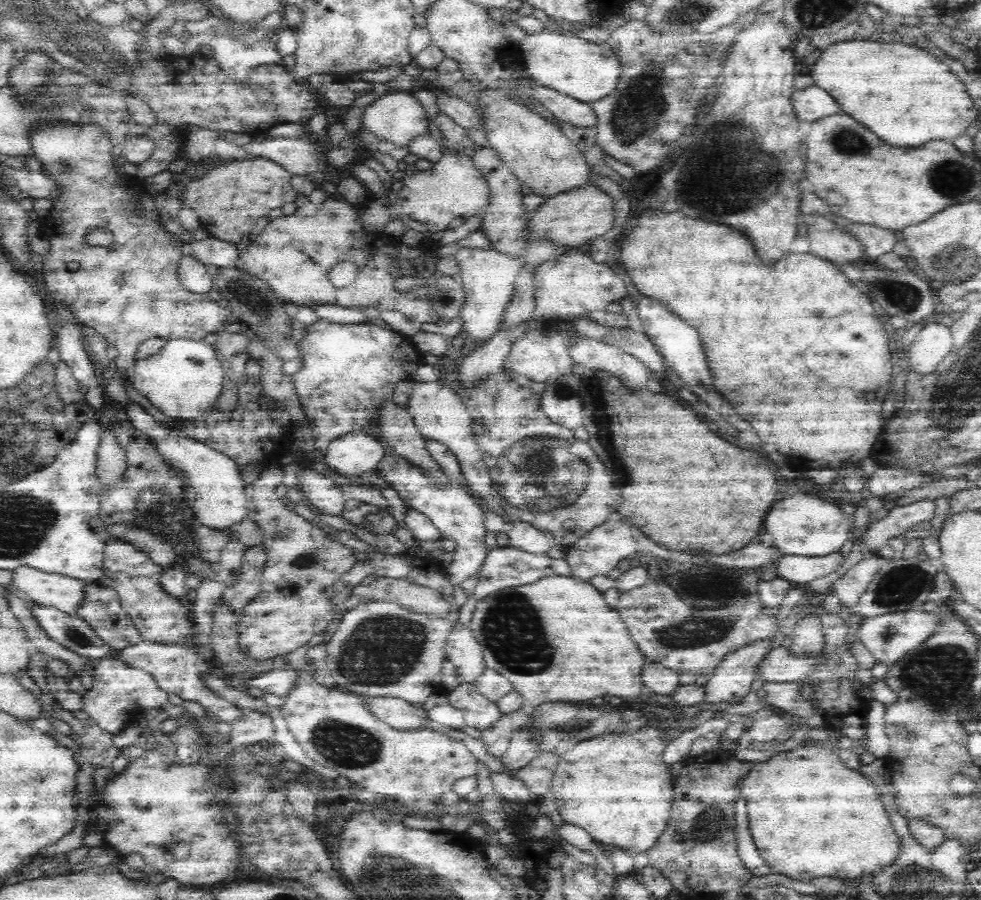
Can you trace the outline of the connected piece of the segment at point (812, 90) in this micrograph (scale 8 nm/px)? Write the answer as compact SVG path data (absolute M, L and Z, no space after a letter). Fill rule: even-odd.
M816 84L795 90L792 100L797 118L809 123L814 123L824 116L832 116L838 110L834 99Z

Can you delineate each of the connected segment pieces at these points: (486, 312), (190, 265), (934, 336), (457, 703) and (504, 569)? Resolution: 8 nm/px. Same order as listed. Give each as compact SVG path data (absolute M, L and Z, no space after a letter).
M462 248L456 254L457 276L464 293L460 311L464 317L464 331L468 341L484 344L499 328L505 310L515 292L516 275L525 260L518 261L493 249Z
M183 254L177 266L179 283L194 294L207 295L214 288L214 272L198 260Z
M932 322L923 324L906 352L911 372L919 375L936 372L938 365L948 356L951 332L948 326Z
M464 682L458 685L449 692L447 698L452 706L463 712L465 724L481 734L492 729L508 715L502 712L497 702L488 700L479 693L473 683Z
M510 546L503 548L494 548L489 551L485 561L479 568L478 581L474 590L470 592L470 596L466 598L466 602L460 607L459 618L462 622L470 624L472 614L476 610L476 604L480 600L486 599L486 596L502 590L502 588L512 588L519 584L528 584L530 581L538 580L538 577L545 574L557 573L560 576L570 576L571 570L568 563L564 559L551 558L545 553L542 554L528 554L527 552L520 552Z

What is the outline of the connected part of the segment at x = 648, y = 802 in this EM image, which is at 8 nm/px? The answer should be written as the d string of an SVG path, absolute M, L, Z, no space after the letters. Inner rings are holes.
M648 722L647 728L644 728L638 735L635 736L598 736L597 738L588 740L587 742L576 744L572 750L566 751L564 756L560 756L554 769L554 774L551 782L551 791L554 797L554 808L561 816L562 822L566 824L572 824L572 826L578 826L582 830L586 830L593 840L602 845L612 845L622 848L624 850L630 850L630 852L638 855L642 852L646 853L649 848L655 845L657 838L662 834L664 828L666 828L667 818L669 817L671 802L673 799L672 788L674 784L671 783L670 772L673 768L668 767L662 761L662 754L666 746L663 746L660 741L660 728L664 728L665 724Z

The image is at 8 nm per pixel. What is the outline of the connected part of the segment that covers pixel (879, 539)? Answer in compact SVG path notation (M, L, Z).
M920 500L914 504L889 508L884 518L868 525L860 542L860 552L864 556L876 554L879 548L887 544L888 539L904 532L910 533L912 527L932 519L935 507L932 500Z

